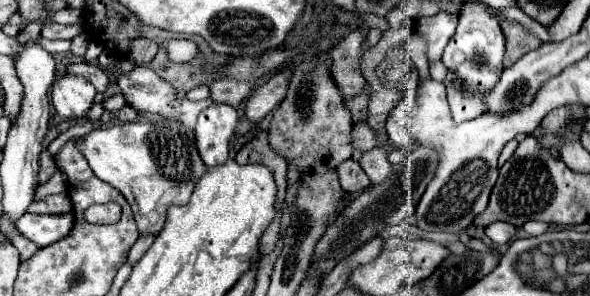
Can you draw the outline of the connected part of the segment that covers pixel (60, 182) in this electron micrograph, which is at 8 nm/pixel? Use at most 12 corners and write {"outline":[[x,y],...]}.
{"outline":[[60,167],[46,185],[36,189],[36,199],[66,191],[66,173]]}

